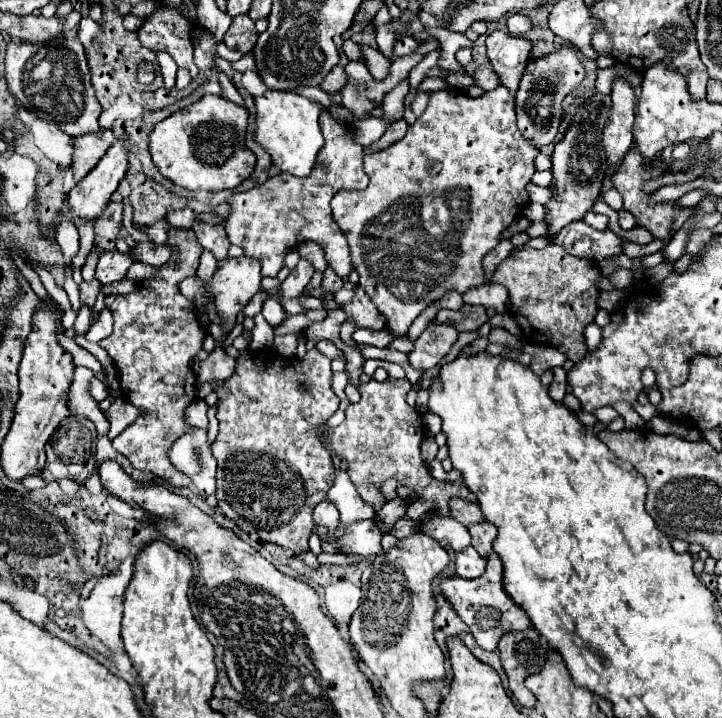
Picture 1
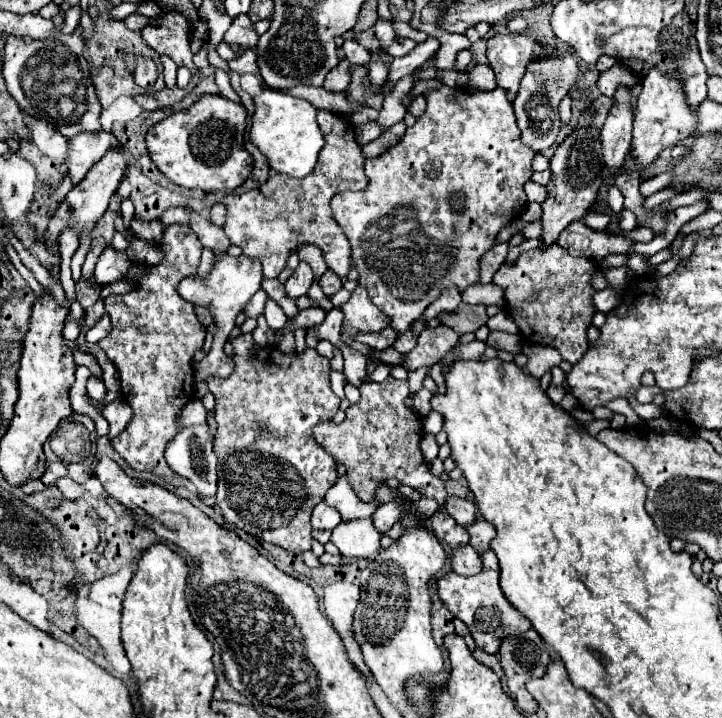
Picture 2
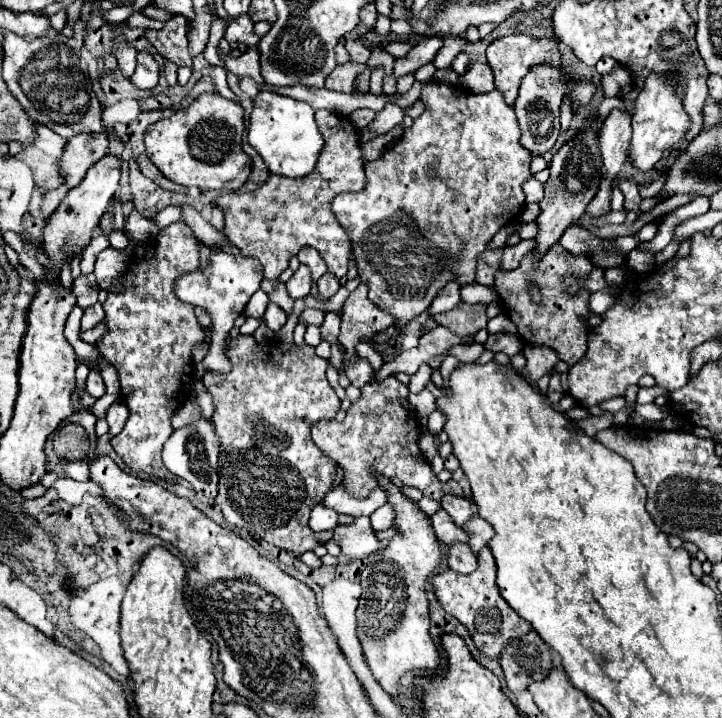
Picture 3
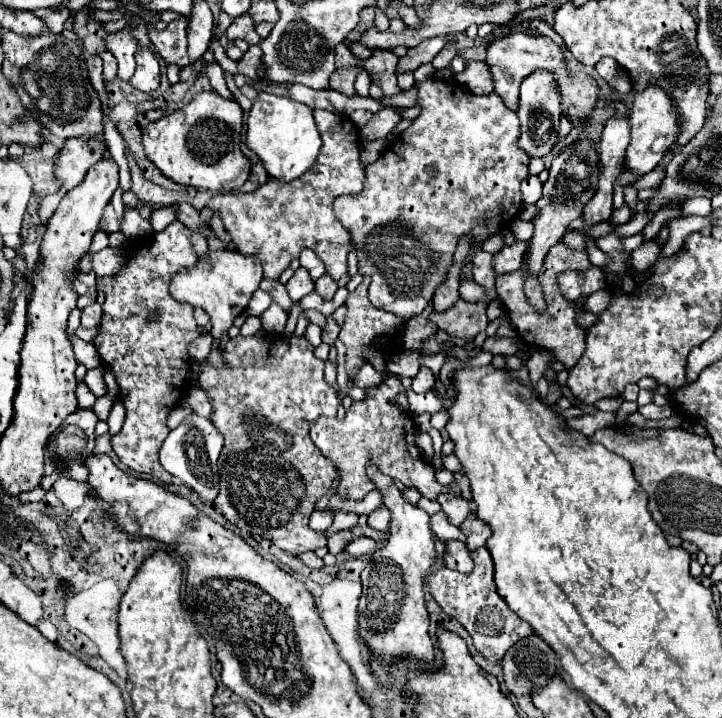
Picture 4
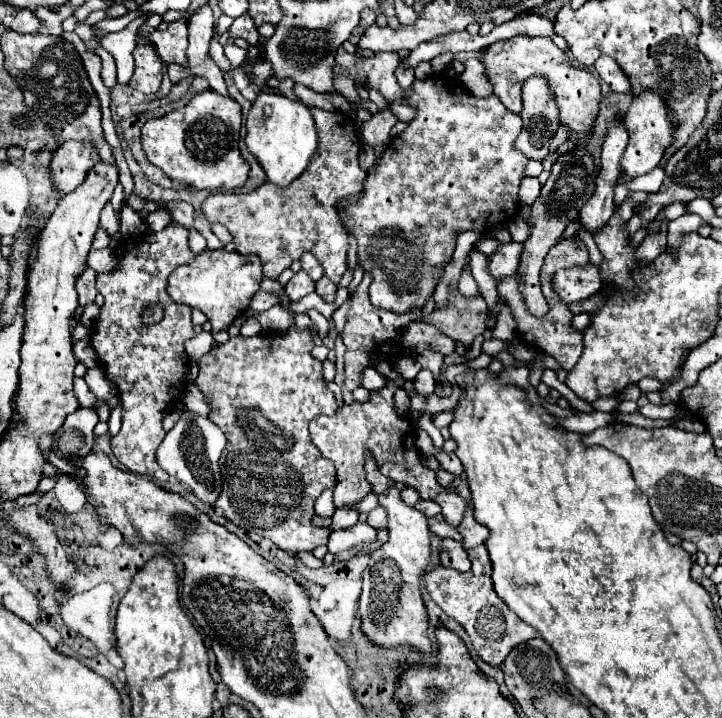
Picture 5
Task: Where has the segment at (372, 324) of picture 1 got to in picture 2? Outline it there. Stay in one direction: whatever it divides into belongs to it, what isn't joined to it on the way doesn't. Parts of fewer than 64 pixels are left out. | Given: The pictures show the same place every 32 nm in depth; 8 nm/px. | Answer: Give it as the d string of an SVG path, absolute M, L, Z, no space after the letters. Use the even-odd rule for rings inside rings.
M358 286L352 292L350 300L342 306L342 312L344 312L344 322L342 322L340 340L346 346L354 342L354 336L358 332L380 332L390 324L388 316L370 302L364 286Z

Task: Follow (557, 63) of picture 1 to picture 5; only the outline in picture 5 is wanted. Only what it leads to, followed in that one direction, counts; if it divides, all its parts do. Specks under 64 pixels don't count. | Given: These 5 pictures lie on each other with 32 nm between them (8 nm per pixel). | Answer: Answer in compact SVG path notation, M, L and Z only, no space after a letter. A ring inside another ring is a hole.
M534 76L524 82L522 88L524 110L522 132L514 140L514 148L528 160L544 160L550 140L558 130L558 108L548 90L548 82L542 76Z

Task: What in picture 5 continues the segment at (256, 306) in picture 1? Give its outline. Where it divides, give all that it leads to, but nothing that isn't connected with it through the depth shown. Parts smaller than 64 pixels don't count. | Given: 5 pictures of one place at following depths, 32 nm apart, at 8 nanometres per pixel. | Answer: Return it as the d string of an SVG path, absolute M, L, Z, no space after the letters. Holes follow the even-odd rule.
M260 290L260 292L256 292L256 296L252 298L250 308L256 310L256 312L264 312L264 310L268 310L268 308L272 308L272 306L278 306L278 304L280 304L280 294L272 294L272 292Z

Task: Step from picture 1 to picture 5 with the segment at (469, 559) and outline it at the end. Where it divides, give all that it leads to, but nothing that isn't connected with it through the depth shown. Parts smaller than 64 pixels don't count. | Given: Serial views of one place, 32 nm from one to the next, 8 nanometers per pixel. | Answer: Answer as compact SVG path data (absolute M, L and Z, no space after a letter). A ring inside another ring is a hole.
M444 538L440 542L440 548L438 550L440 550L440 564L442 566L454 568L458 572L468 572L470 570L470 560L468 560L468 554L466 554L462 542Z

